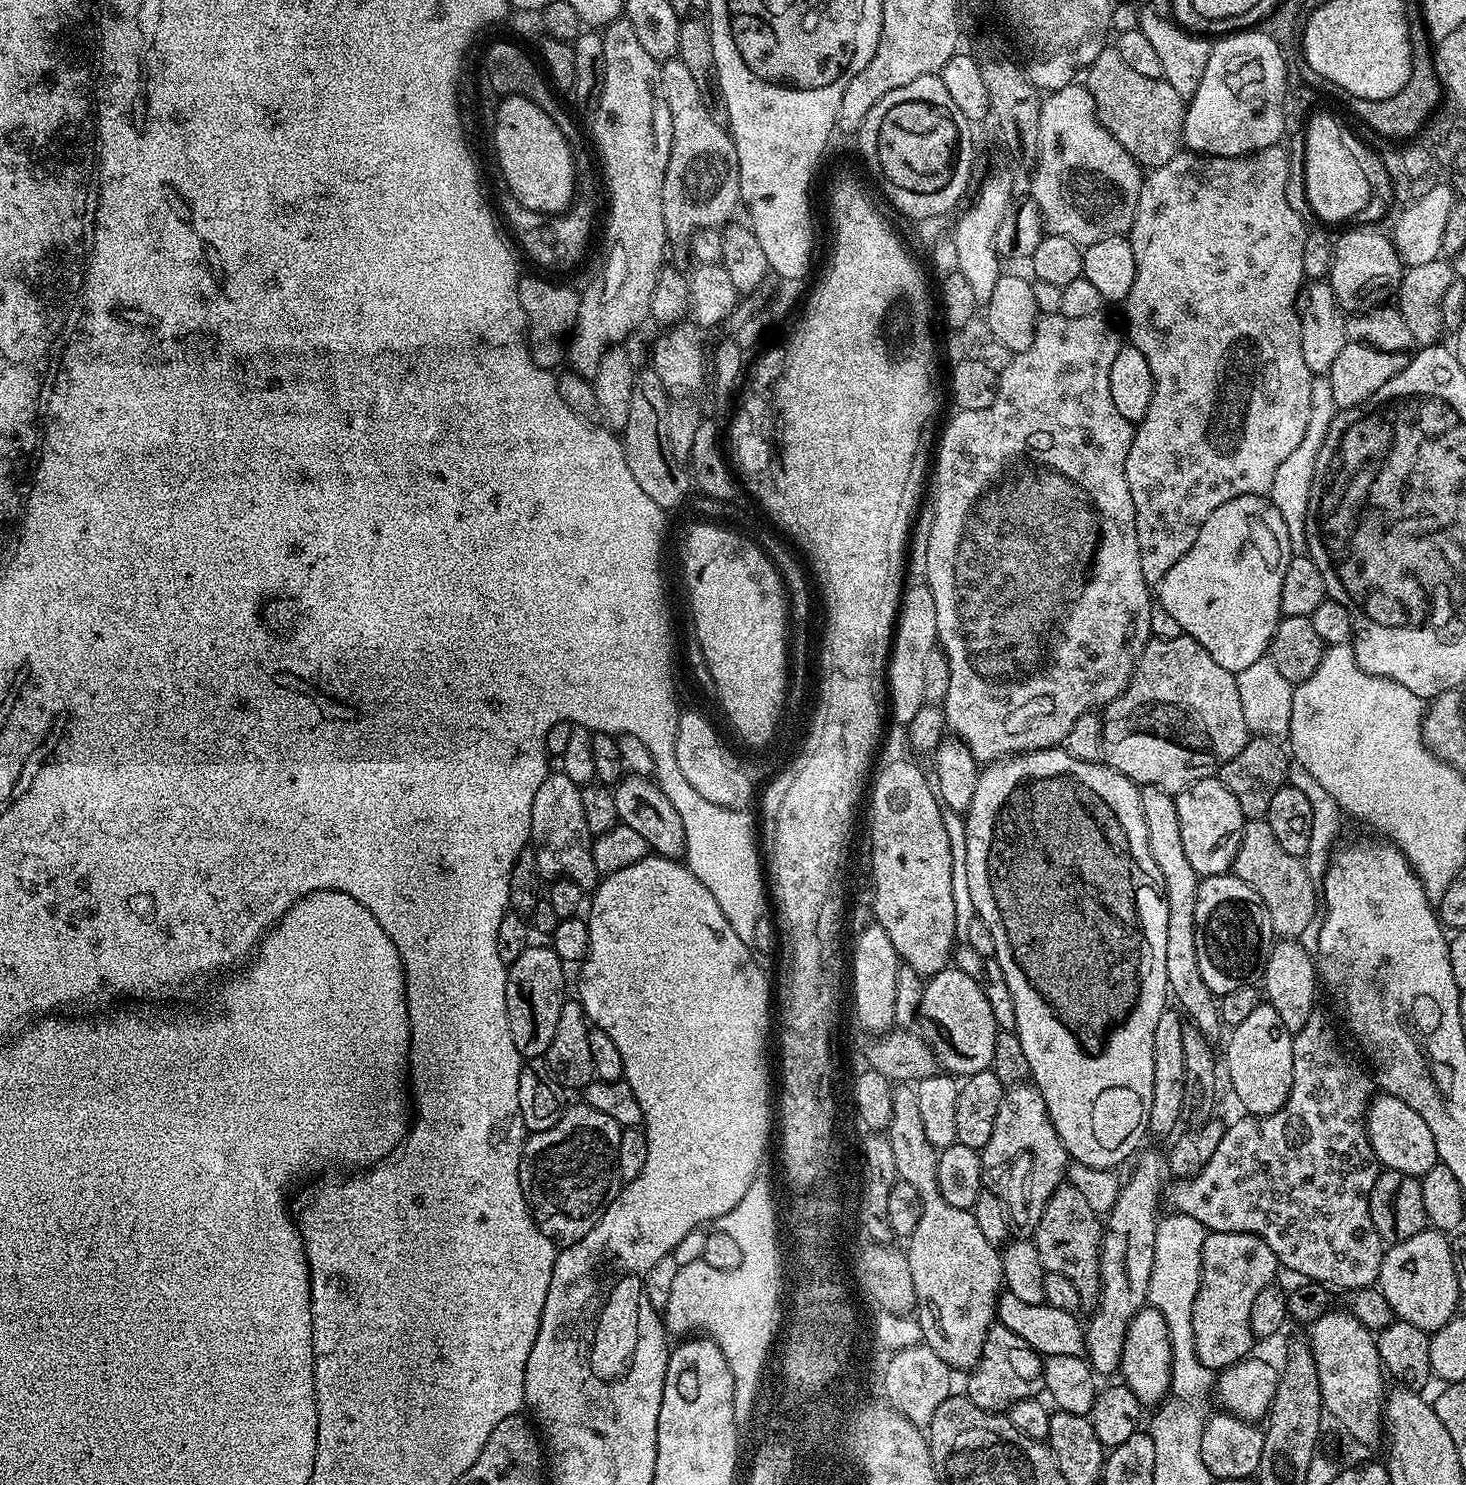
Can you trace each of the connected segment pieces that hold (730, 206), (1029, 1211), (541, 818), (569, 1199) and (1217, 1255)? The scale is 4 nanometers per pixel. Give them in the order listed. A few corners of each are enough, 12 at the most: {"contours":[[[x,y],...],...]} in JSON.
{"contours":[[[680,59],[660,77],[672,119],[669,241],[741,207],[738,150]],[[1035,1084],[1005,1087],[983,1187],[1035,1233],[1068,1151]],[[549,771],[532,803],[541,877],[595,889],[581,785]],[[577,1102],[520,1155],[522,1194],[557,1245],[622,1187],[620,1124]],[[1208,1232],[1194,1350],[1223,1370],[1254,1345],[1250,1306],[1276,1276],[1249,1232]]]}

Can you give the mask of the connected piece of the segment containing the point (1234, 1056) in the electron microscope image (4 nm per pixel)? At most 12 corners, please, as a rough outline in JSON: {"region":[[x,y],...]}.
{"region":[[1262,1002],[1231,1029],[1228,1080],[1252,1118],[1290,1098],[1293,1032]]}

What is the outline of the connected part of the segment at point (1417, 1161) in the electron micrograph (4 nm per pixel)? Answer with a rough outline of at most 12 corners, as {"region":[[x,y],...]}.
{"region":[[1373,1095],[1368,1141],[1387,1171],[1419,1178],[1438,1163],[1418,1110]]}

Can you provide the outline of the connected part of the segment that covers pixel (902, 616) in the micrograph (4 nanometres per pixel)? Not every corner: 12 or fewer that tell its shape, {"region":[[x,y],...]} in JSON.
{"region":[[903,589],[888,657],[890,716],[924,703],[922,666],[937,647],[934,594]]}

